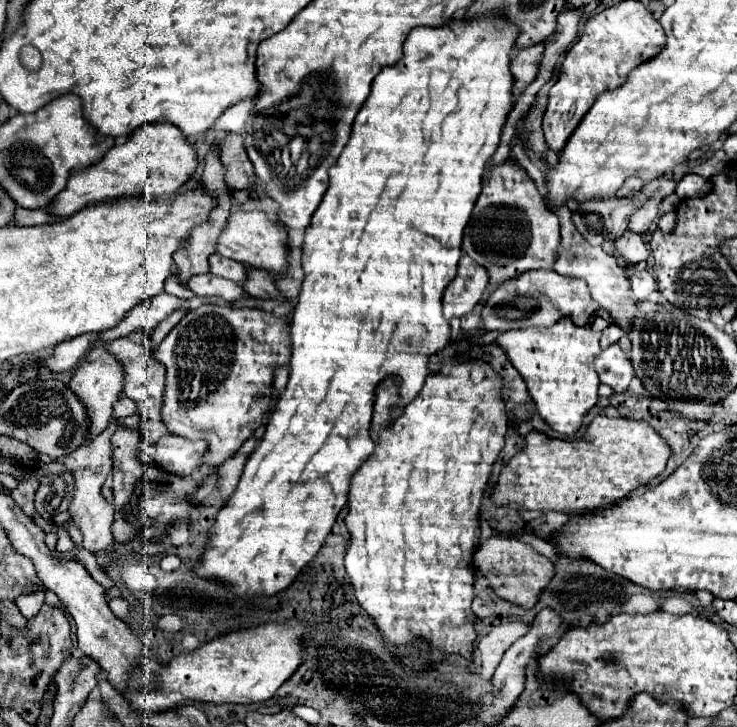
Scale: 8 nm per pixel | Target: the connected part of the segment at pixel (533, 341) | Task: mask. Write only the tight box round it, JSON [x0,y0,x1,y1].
[497,317,599,435]

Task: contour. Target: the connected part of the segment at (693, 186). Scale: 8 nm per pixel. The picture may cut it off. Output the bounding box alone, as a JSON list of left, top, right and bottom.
[677,173,711,199]

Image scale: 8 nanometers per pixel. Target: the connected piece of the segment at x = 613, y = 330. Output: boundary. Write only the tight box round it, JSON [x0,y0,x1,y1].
[601,325,623,347]

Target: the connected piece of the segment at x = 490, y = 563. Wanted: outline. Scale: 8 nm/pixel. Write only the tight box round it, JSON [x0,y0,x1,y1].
[473,535,553,607]

